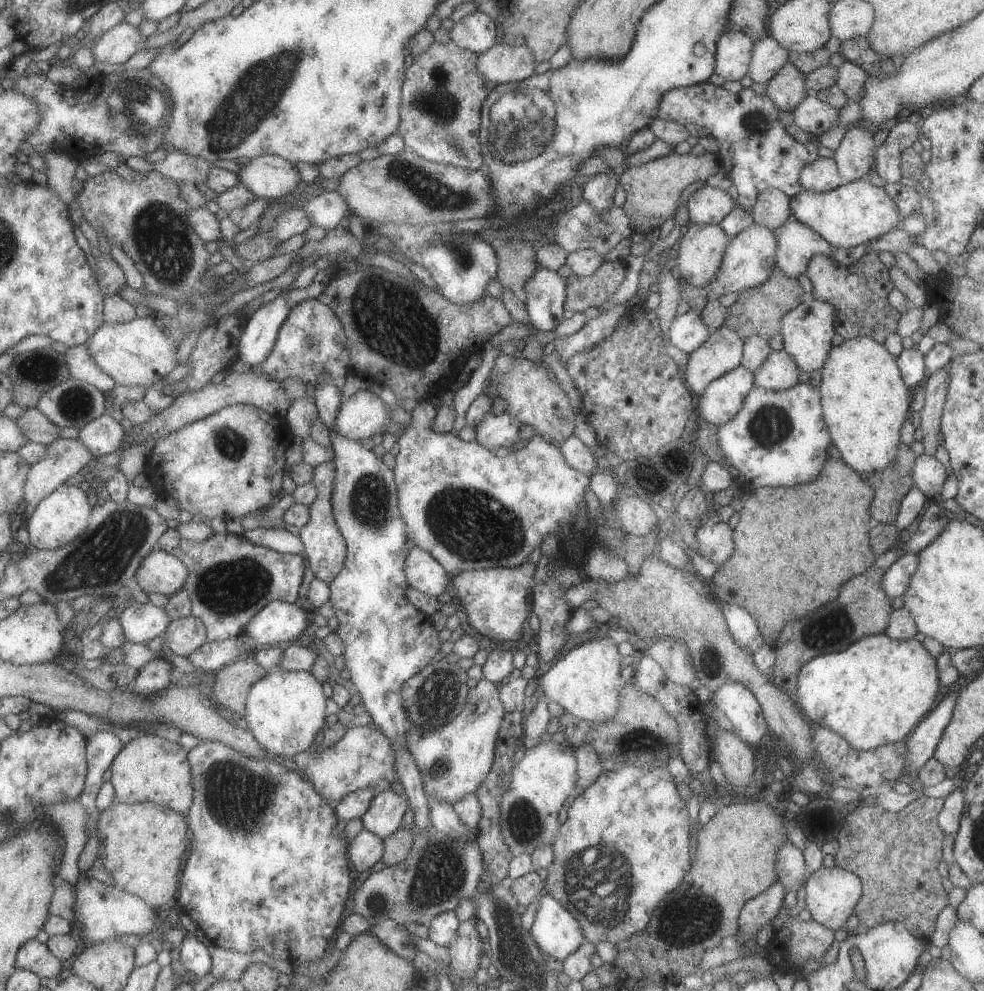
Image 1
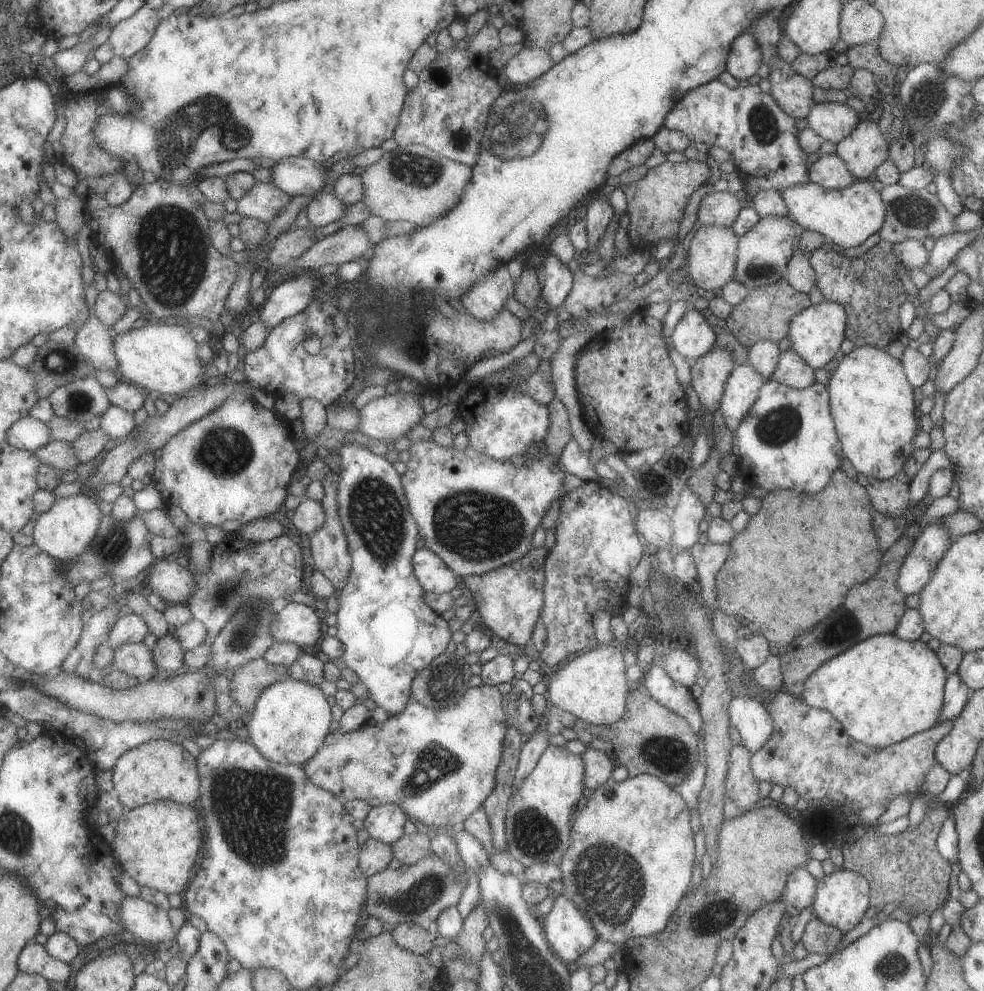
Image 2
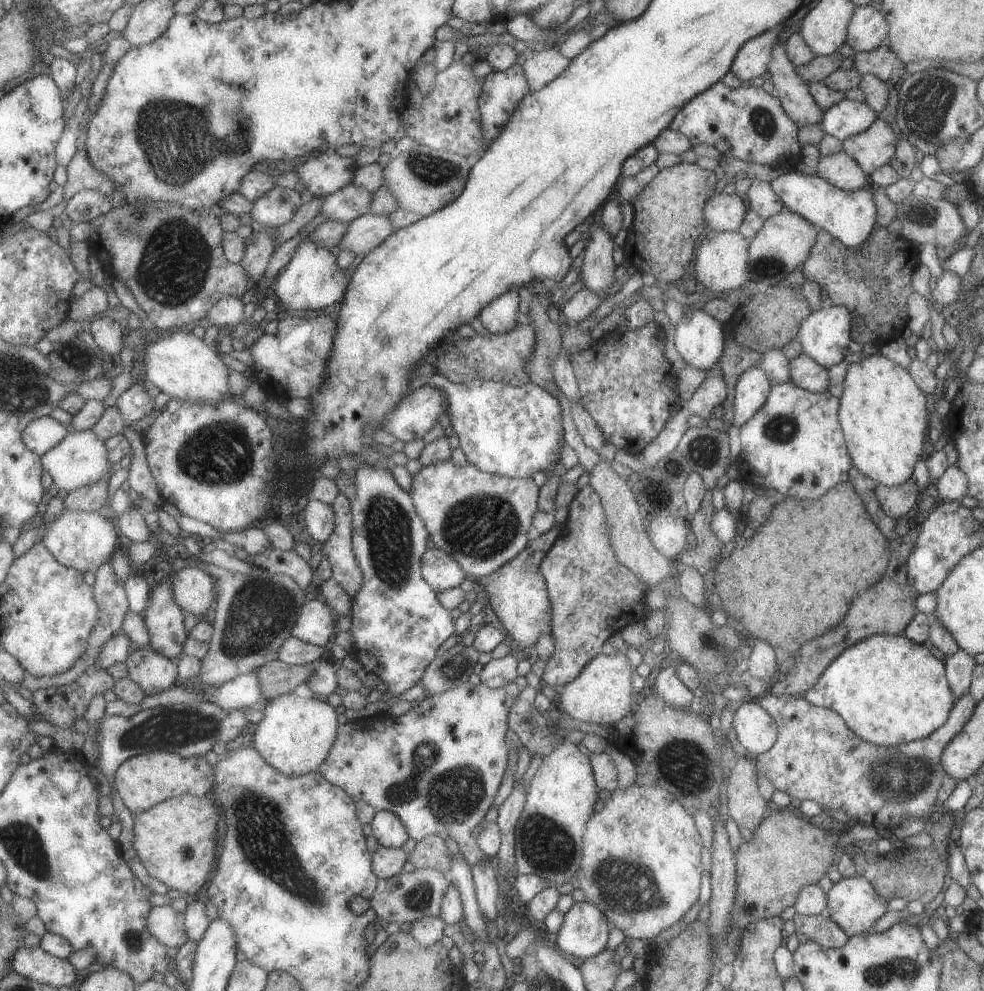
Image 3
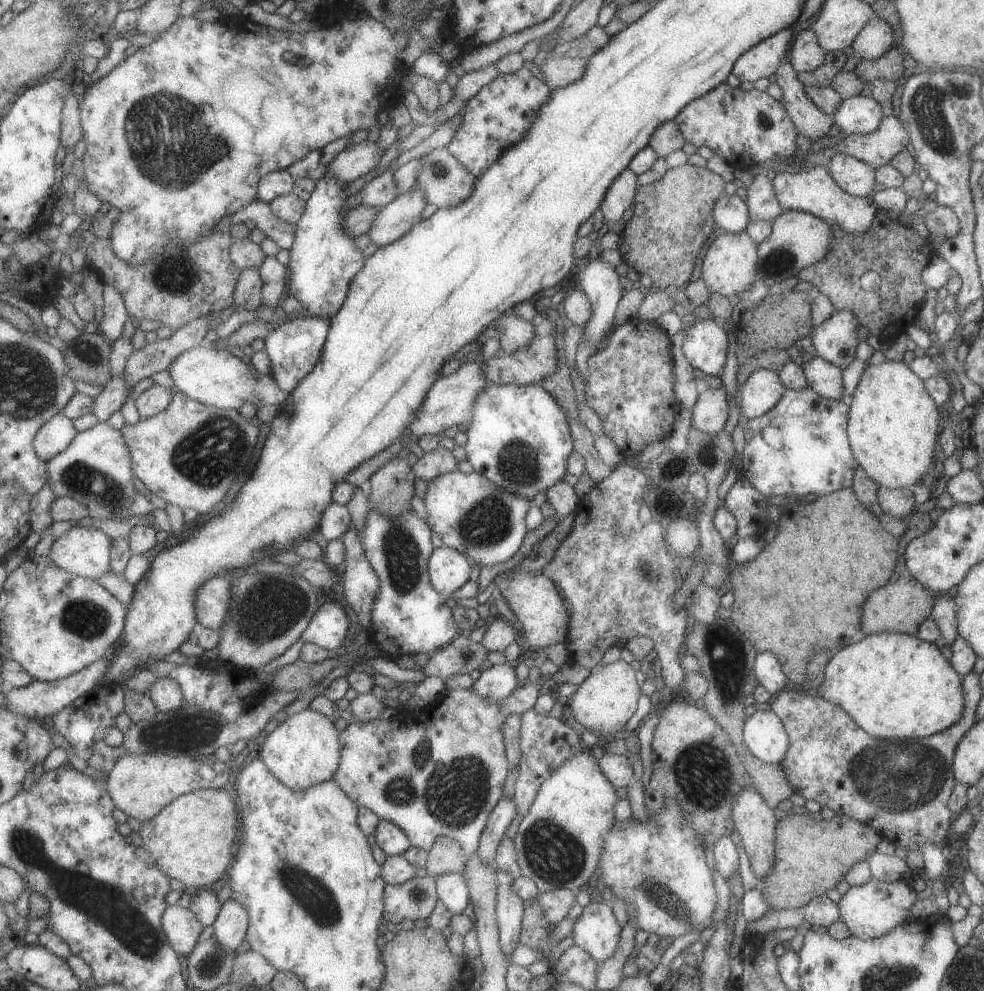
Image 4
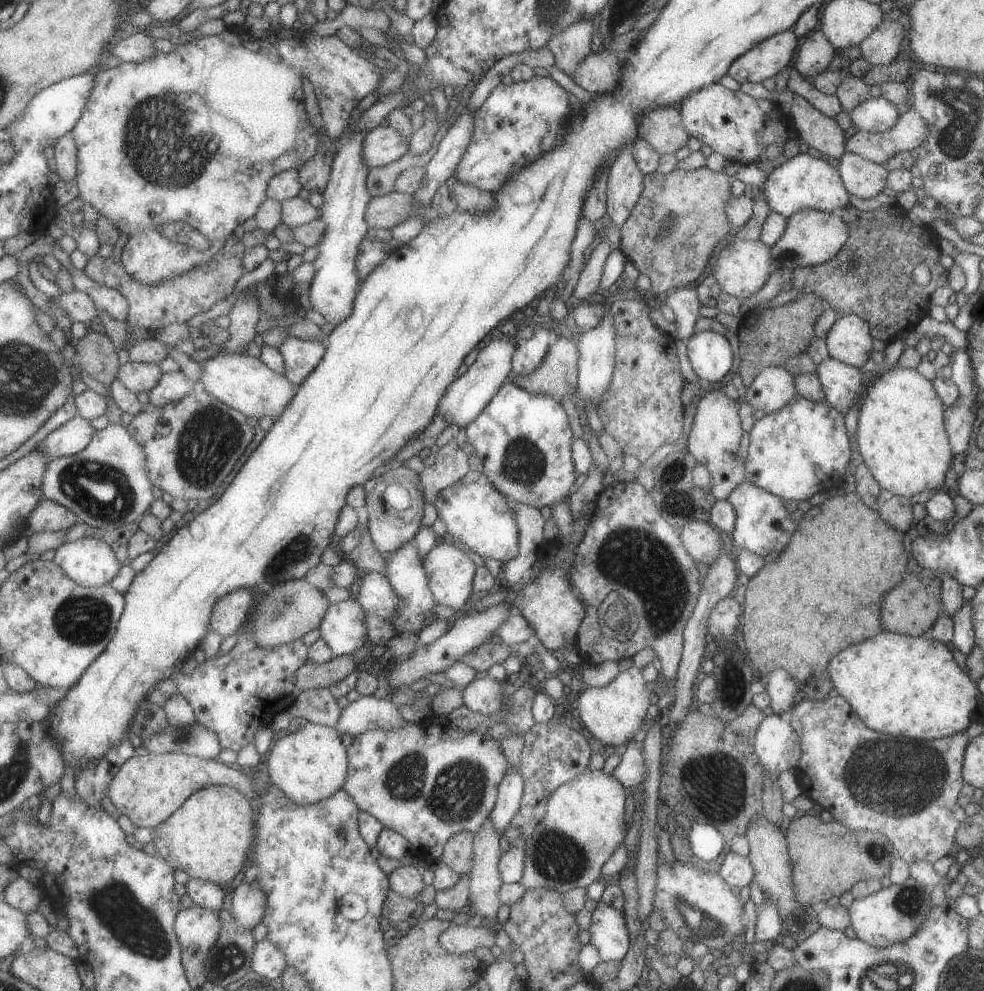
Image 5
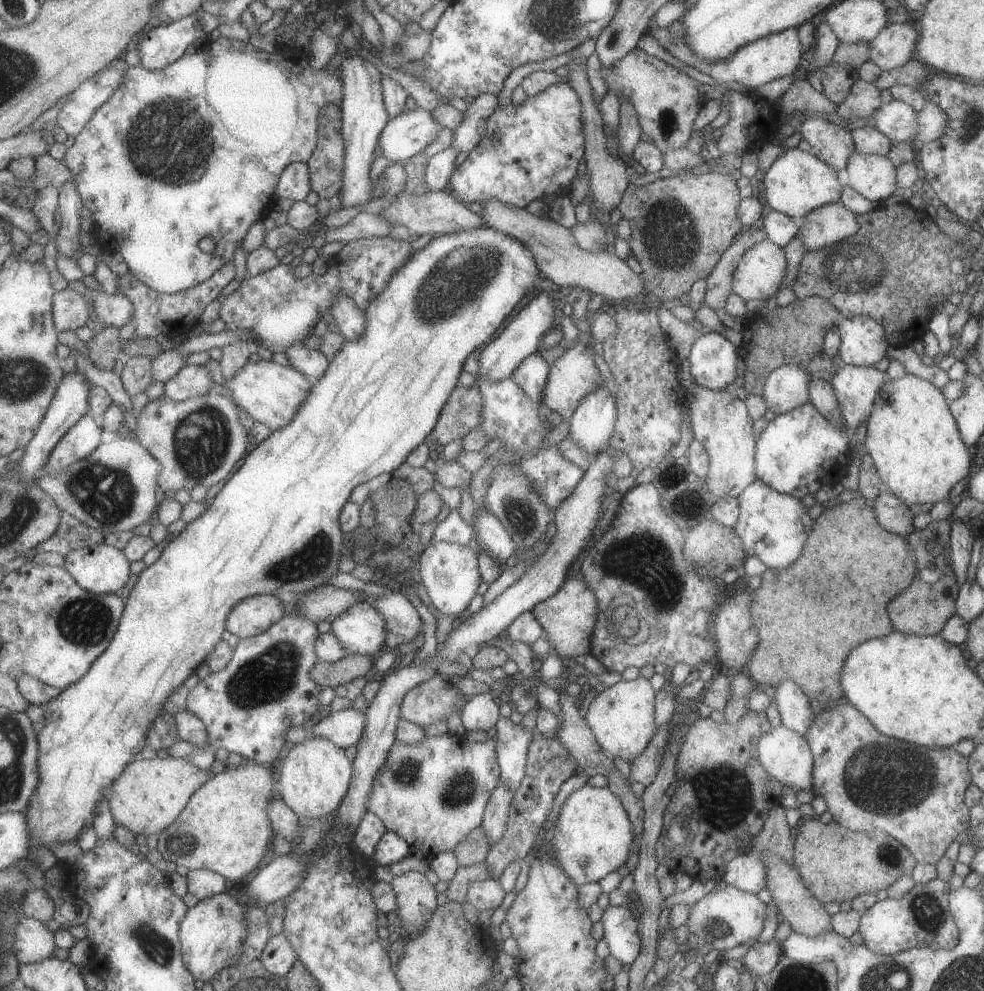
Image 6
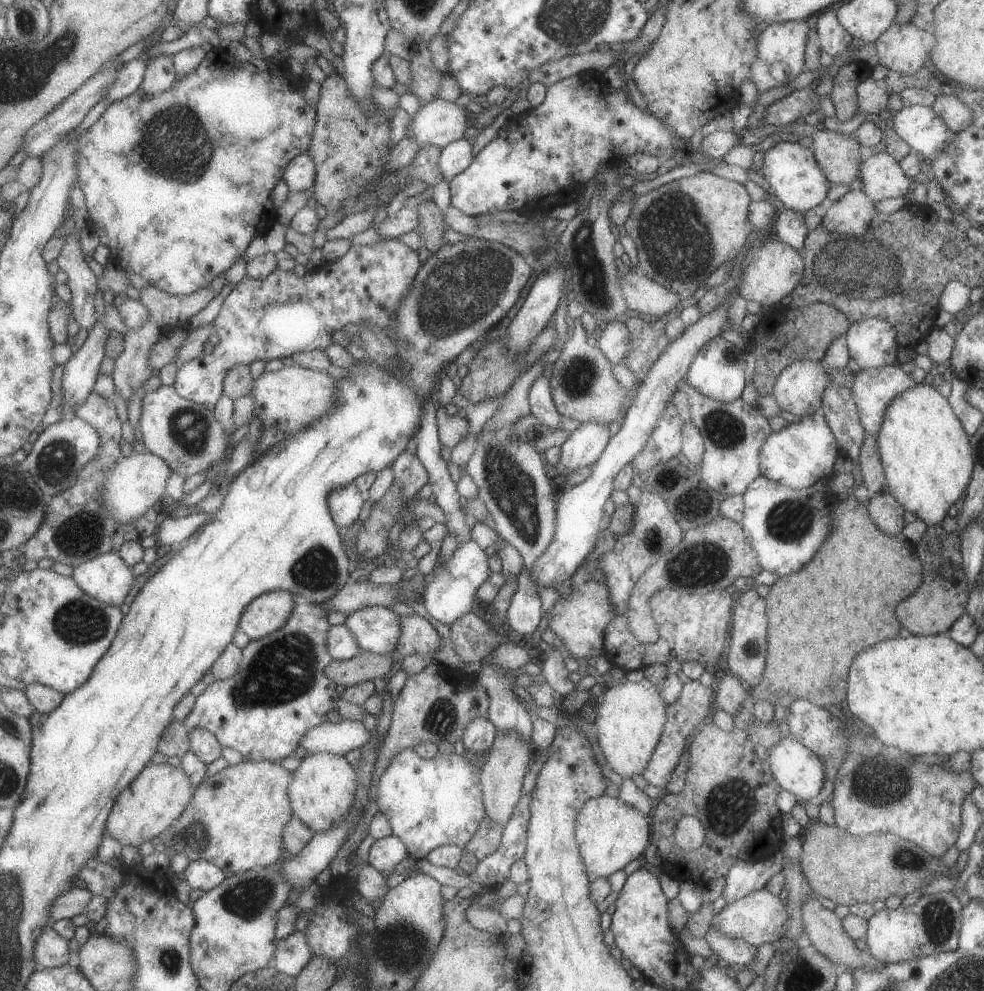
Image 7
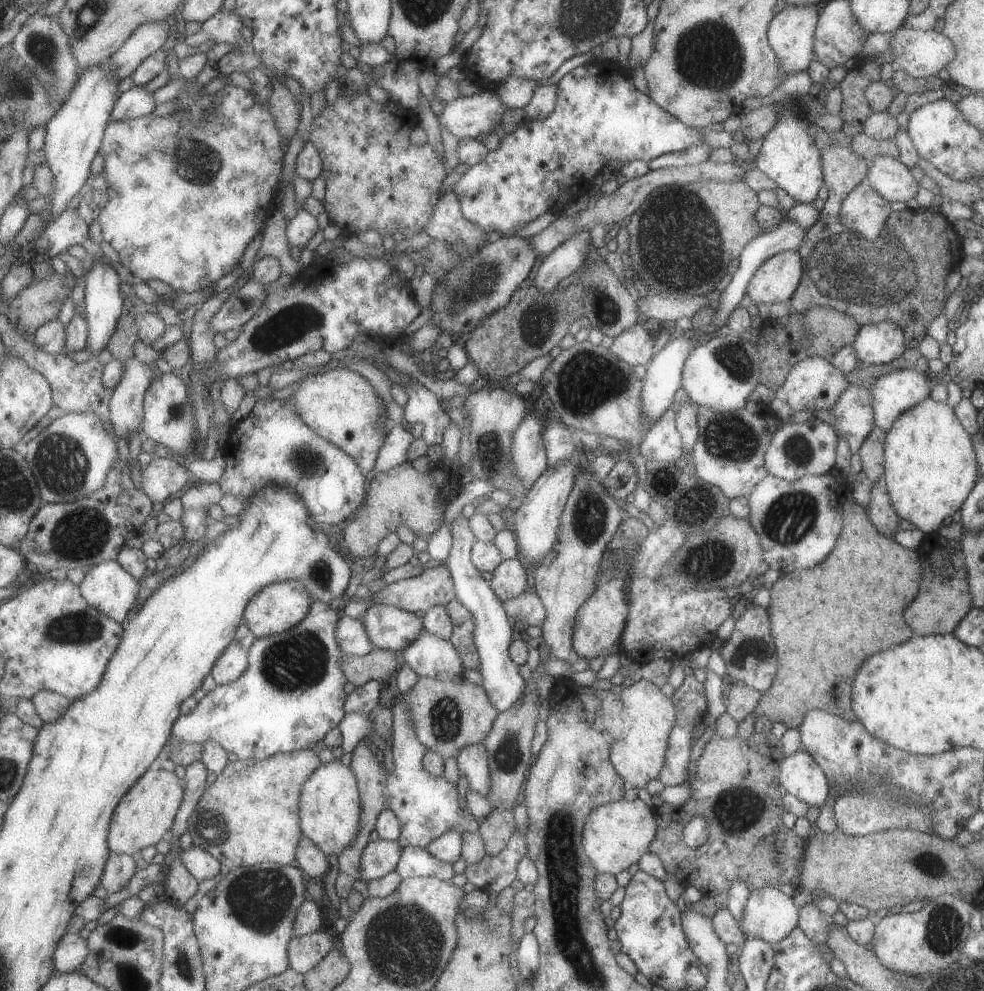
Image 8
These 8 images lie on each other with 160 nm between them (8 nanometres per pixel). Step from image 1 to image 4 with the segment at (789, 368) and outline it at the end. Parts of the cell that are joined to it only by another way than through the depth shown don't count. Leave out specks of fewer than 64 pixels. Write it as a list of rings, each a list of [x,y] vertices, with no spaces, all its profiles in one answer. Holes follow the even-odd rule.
[[[820,357],[811,358],[800,368],[807,382],[807,389],[827,399],[841,400],[843,396],[841,369]]]

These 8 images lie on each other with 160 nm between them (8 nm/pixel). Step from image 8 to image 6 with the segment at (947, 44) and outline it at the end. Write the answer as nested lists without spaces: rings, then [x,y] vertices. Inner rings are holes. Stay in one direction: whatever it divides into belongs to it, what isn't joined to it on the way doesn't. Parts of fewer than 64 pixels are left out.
[[[913,21],[888,23],[868,43],[869,60],[880,70],[899,68],[915,57],[915,42],[917,31]]]

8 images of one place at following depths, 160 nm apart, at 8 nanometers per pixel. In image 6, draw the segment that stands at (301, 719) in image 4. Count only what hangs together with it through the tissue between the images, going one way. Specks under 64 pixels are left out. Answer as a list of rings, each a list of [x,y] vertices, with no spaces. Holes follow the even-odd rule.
[[[307,738],[305,742],[290,745],[278,762],[280,777],[278,784],[281,798],[302,818],[325,818],[338,813],[344,799],[348,797],[355,774],[354,761],[347,752],[327,738]]]

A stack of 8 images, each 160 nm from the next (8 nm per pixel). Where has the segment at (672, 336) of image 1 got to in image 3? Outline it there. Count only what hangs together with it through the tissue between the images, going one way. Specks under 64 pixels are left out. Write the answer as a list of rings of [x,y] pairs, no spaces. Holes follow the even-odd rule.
[[[703,309],[683,314],[675,325],[675,350],[689,367],[711,370],[723,352],[723,328]]]

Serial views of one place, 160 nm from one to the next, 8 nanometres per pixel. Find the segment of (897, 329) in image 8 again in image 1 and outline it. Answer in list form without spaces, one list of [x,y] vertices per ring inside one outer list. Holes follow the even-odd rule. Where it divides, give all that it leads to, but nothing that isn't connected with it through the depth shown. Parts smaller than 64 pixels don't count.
[[[808,298],[799,306],[785,313],[780,320],[780,335],[783,340],[783,350],[796,362],[800,371],[811,372],[819,370],[827,358],[833,338],[836,310],[828,302]]]

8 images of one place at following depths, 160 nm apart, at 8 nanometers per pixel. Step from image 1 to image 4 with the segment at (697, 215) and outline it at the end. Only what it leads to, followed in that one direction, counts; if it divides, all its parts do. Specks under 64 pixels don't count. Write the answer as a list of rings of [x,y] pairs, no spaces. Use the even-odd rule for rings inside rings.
[[[741,192],[733,195],[722,195],[711,210],[711,218],[720,230],[725,233],[739,233],[746,230],[748,208]]]

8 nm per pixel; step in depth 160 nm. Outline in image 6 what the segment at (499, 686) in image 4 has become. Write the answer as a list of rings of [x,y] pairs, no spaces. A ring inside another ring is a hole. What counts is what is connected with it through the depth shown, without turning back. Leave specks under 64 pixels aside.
[[[490,693],[468,697],[460,714],[465,732],[482,730],[491,733],[500,716],[499,706],[493,701],[494,696]]]

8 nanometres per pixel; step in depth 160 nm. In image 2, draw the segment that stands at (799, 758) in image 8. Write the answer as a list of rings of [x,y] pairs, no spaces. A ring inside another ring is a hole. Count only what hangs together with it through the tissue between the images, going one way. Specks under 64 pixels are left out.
[[[733,697],[728,704],[728,715],[730,718],[730,724],[737,730],[741,742],[750,753],[759,750],[760,746],[763,746],[767,740],[769,740],[770,734],[773,732],[772,718],[765,710],[765,707],[751,697]]]

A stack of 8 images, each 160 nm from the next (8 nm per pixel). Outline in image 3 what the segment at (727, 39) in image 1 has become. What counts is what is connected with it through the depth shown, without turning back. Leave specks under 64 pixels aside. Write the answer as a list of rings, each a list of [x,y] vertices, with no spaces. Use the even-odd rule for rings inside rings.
[[[767,30],[751,40],[747,40],[735,54],[730,71],[739,81],[749,81],[761,77],[768,71],[771,48],[778,40],[779,32]]]

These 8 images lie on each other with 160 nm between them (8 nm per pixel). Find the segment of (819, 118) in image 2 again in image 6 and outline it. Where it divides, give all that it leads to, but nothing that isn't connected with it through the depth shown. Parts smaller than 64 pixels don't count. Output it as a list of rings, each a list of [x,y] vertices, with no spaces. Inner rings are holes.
[[[890,101],[885,104],[881,102],[877,110],[869,118],[870,124],[875,130],[881,132],[891,143],[907,142],[912,143],[912,137],[917,132],[915,114],[909,106],[900,101]]]

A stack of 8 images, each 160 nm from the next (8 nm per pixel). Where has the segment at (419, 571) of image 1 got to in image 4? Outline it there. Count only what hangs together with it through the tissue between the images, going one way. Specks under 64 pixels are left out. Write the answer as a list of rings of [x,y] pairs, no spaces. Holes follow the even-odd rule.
[[[443,545],[428,558],[428,578],[433,589],[446,599],[470,580],[472,566],[465,555]]]

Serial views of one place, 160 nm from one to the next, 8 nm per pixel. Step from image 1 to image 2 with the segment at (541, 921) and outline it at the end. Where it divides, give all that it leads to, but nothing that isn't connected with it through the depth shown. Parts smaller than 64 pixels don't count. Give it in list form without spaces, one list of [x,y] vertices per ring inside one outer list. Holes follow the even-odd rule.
[[[559,894],[553,899],[551,910],[541,918],[543,932],[550,949],[571,966],[599,938],[573,901]]]

